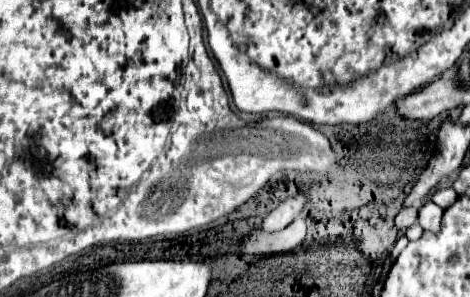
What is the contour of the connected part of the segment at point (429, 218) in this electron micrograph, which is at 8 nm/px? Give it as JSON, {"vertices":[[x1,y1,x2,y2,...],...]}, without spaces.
{"vertices":[[427,201,421,209,419,209,419,225,425,231,433,231,437,233,441,227,441,219,443,219,443,209,437,207,433,201]]}

